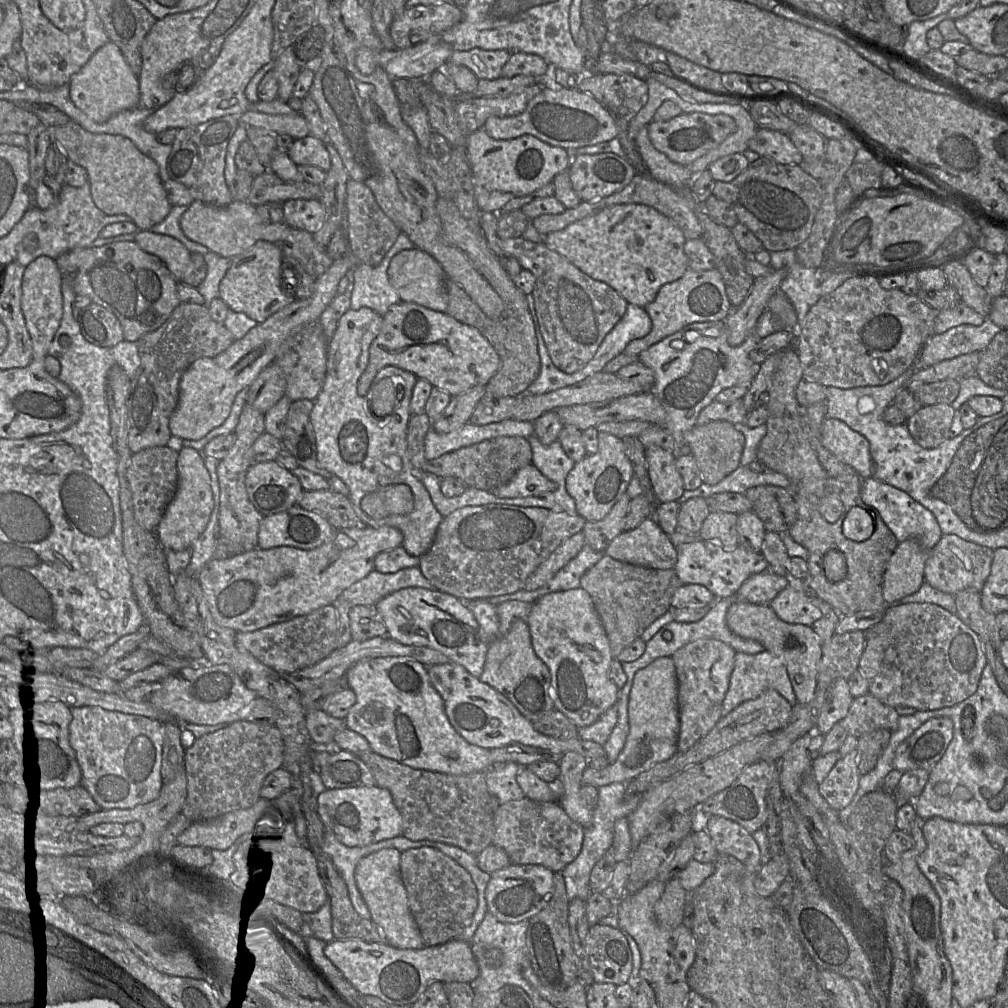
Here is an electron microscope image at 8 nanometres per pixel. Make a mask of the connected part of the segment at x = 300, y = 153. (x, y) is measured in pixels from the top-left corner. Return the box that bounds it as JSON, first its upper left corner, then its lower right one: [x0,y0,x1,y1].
[287,135,330,172]

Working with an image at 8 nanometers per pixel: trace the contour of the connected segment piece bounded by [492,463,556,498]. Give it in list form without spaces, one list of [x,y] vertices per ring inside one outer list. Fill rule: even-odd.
[[[532,463],[520,468],[514,476],[504,485],[492,491],[499,498],[515,498],[538,496],[556,489],[556,484],[540,473],[538,468]]]

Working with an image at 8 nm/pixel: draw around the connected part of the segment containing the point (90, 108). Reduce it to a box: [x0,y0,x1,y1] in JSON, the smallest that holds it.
[70,42,140,123]

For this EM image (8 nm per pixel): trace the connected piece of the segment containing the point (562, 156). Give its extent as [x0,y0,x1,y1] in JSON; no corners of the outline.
[465,128,572,214]

